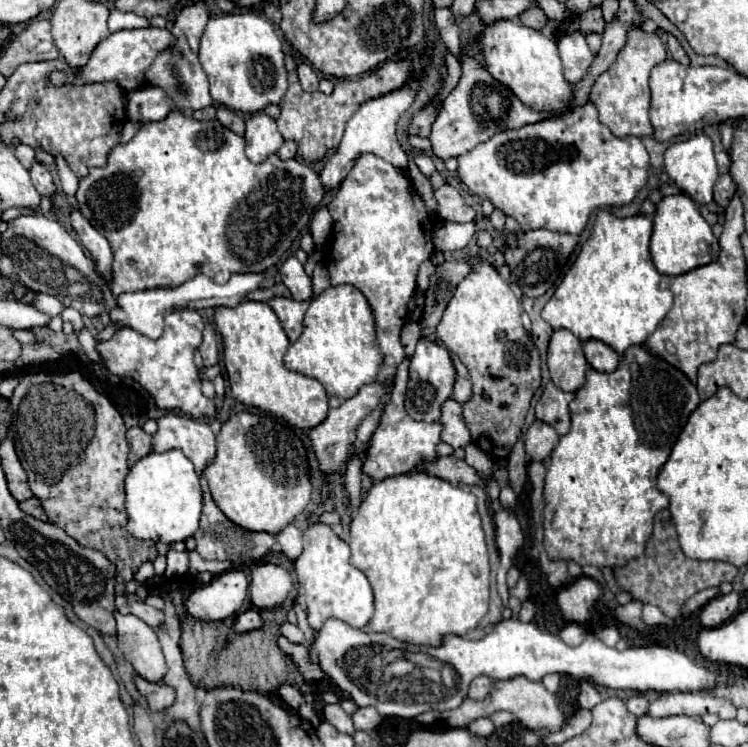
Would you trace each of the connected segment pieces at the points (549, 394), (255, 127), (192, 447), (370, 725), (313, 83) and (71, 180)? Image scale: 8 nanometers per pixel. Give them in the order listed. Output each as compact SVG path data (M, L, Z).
M549 382L535 406L537 420L549 424L555 428L559 436L567 434L571 428L571 414L569 414L569 402L575 398L571 392L563 392L553 382Z
M265 112L251 114L247 120L247 132L245 132L245 142L247 142L247 158L253 164L265 162L271 154L275 154L283 146L283 136L277 130L277 124L273 118L269 118Z
M169 412L157 420L157 426L159 428L151 442L153 452L179 448L195 464L195 470L203 472L215 454L215 434L211 432L209 424L188 415Z
M367 706L367 708L359 708L355 714L353 714L353 724L357 730L375 730L379 724L381 724L381 716L377 714L375 708Z
M301 64L297 68L297 72L299 72L299 82L301 82L305 92L317 92L319 90L319 74L309 64Z
M61 154L55 156L55 164L57 164L57 170L59 170L59 180L61 180L61 186L63 186L63 192L67 196L73 196L77 192L77 176L71 172L71 168L67 166L65 158Z

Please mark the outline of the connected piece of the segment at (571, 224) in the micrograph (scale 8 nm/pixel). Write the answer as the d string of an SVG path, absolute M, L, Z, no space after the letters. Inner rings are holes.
M585 104L581 108L569 110L567 114L561 114L559 118L547 118L543 122L523 126L519 130L497 132L495 136L491 136L487 142L479 144L465 156L459 156L457 162L459 162L457 174L461 182L473 194L491 200L493 206L499 208L505 216L513 216L523 232L535 228L547 228L555 232L581 234L587 228L589 218L595 210L621 208L623 204L629 204L635 198L635 194L647 182L649 154L639 138L613 136L609 128L599 122L595 106ZM537 142L543 142L553 156L551 158L543 156L537 150Z

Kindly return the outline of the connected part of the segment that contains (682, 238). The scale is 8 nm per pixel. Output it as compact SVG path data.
M683 192L675 196L665 196L657 204L649 250L655 268L667 276L683 274L691 268L697 268L699 264L709 264L711 260L715 260L715 256L719 256L719 244L711 232L711 226L701 216L699 206Z

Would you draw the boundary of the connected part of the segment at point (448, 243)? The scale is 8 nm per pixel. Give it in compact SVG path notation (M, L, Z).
M455 222L439 224L439 250L441 252L461 250L461 248L467 246L467 242L473 238L475 232L477 232L475 222L469 222L469 224L455 224Z

